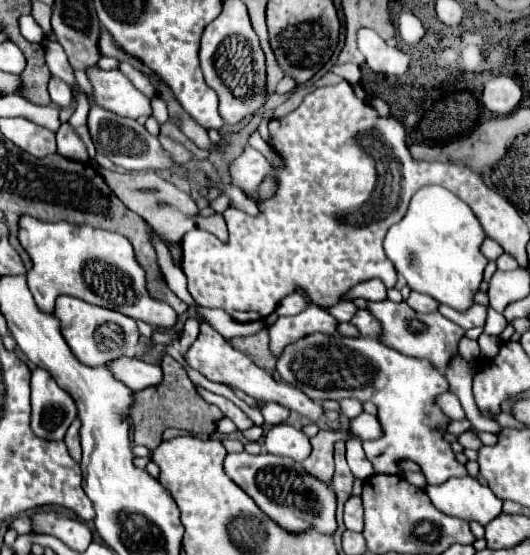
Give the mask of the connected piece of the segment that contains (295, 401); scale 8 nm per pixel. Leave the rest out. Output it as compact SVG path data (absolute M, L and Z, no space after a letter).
M203 323L201 325L201 331L199 331L199 337L193 341L193 345L187 349L187 353L183 355L185 359L185 365L203 373L207 379L211 381L217 381L217 383L225 383L225 385L231 385L259 401L275 401L275 403L281 403L285 405L287 409L293 409L297 413L301 413L303 417L311 419L311 421L319 421L321 415L323 415L323 407L321 403L317 401L311 401L309 397L305 397L305 393L301 393L299 389L287 385L287 383L279 383L275 381L267 371L263 371L261 367L257 367L245 353L237 351L231 347L231 343L219 333L215 331L209 323Z

